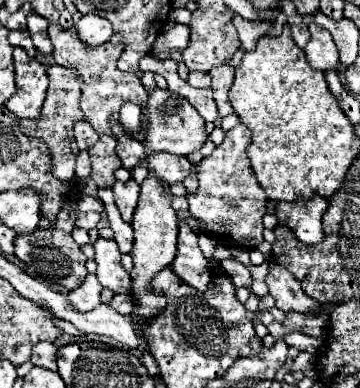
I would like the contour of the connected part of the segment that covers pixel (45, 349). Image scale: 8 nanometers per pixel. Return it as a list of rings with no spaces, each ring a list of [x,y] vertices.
[[[36,343],[32,347],[32,363],[44,369],[56,369],[56,345],[54,343]]]

